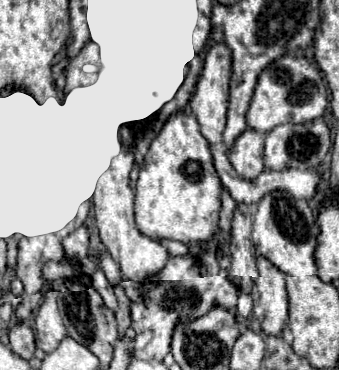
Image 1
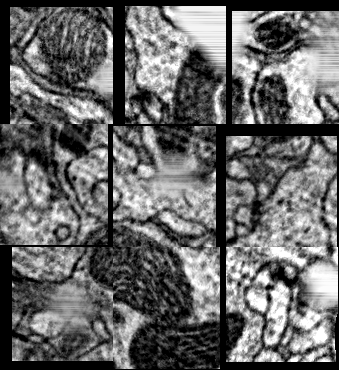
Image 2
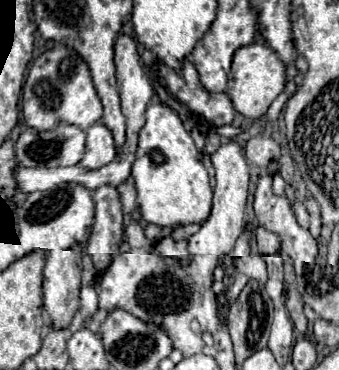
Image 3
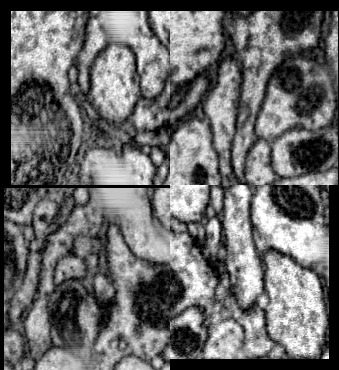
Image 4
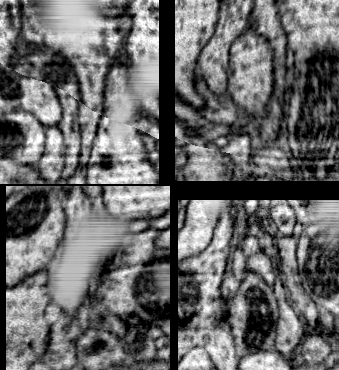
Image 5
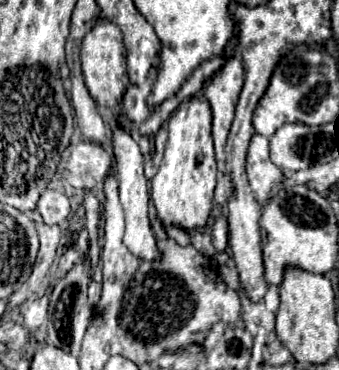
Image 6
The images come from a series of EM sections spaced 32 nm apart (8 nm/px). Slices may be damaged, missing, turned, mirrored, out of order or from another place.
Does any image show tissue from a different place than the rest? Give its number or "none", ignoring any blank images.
2

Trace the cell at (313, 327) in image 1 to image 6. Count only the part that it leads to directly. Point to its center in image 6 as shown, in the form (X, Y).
(306, 316)

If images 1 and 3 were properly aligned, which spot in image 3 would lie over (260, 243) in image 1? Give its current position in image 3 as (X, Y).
(84, 224)

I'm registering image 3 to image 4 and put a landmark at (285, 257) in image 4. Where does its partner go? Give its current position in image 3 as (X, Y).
(19, 263)

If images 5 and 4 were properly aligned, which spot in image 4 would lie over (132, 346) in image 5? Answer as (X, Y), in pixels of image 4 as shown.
(192, 344)

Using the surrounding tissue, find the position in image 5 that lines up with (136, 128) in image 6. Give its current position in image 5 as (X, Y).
(227, 128)

